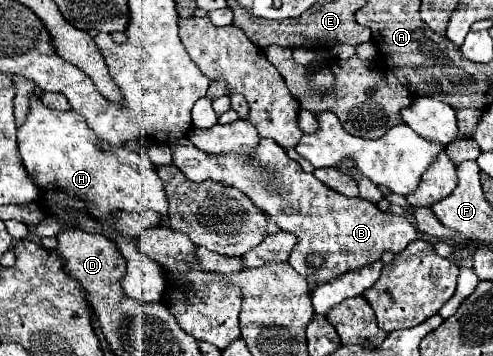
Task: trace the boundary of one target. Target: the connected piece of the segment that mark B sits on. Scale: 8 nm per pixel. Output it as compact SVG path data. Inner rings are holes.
M180 139L180 141L172 143L170 147L174 151L174 165L186 177L190 177L196 183L206 181L206 179L214 179L214 181L220 181L224 185L232 185L232 187L240 189L242 193L246 193L254 201L254 205L258 209L262 209L264 213L268 213L274 219L274 223L280 227L280 231L286 231L286 233L296 235L298 243L294 245L288 263L302 277L306 277L310 291L314 287L322 285L322 283L328 283L328 281L332 281L336 277L342 277L344 273L360 271L362 267L380 261L380 257L382 257L384 251L400 253L400 251L406 249L406 245L410 241L414 241L418 237L416 227L408 221L408 217L398 217L398 215L392 215L392 213L382 213L374 203L368 203L368 201L360 199L360 197L354 197L352 199L352 197L346 197L346 195L342 195L342 193L326 187L312 173L302 171L302 167L294 159L290 159L286 155L286 151L280 145L276 145L276 141L272 141L272 139L260 139L260 145L256 147L256 153L252 157L234 155L234 153L218 155L218 157L206 155L206 153L200 153L200 149L196 149L196 145L192 145L188 139ZM312 253L314 255L320 255L324 259L324 263L320 267L310 267L306 263L306 259Z

